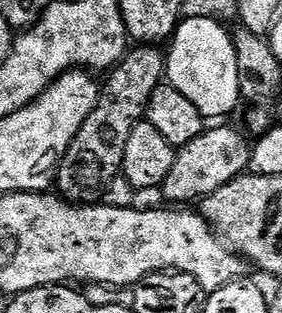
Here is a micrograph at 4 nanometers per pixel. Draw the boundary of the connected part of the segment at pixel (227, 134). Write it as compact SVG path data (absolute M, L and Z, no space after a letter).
M215 124L212 128L204 129L201 136L197 136L197 140L191 140L189 144L178 147L175 151L175 159L173 160L173 169L169 171L169 176L165 176L161 187L164 203L167 204L199 204L204 198L209 197L213 192L217 192L217 188L225 188L225 184L229 184L240 174L248 173L251 165L251 148L252 143L249 141L248 135L242 129L234 130L231 126L219 126L223 124Z

